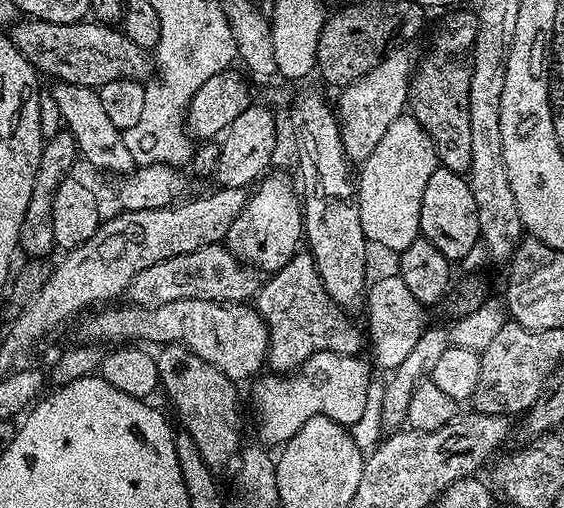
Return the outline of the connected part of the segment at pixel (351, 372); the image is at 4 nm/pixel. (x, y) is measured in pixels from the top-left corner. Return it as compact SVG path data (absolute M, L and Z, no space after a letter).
M333 352L316 353L288 375L289 382L289 430L255 430L258 441L269 448L289 442L313 416L323 415L347 428L364 421L371 385L371 370L365 357Z

